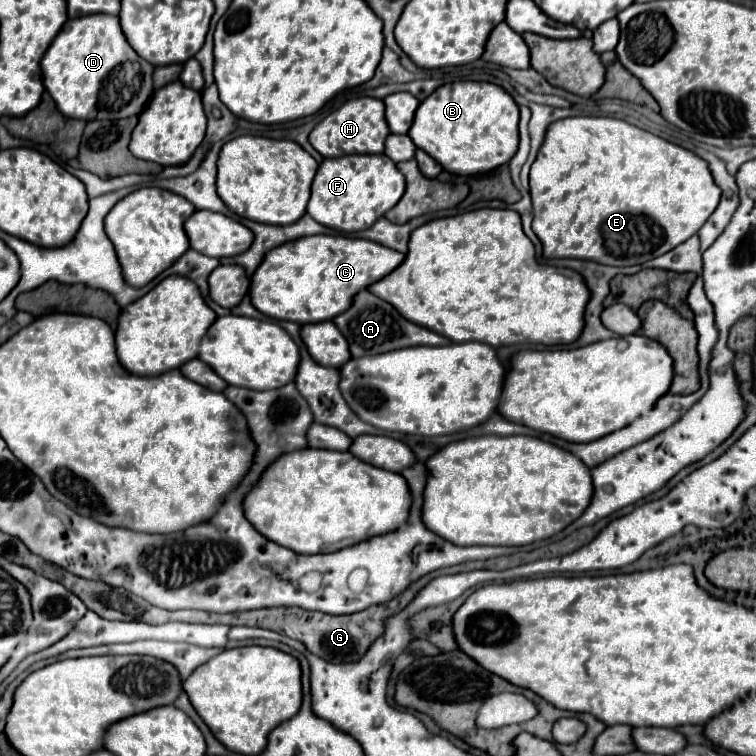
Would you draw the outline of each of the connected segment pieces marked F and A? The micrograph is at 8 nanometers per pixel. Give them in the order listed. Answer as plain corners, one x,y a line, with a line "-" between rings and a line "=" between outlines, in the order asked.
352,154
326,158
312,182
308,214
338,232
360,232
394,208
404,194
404,176
386,154
=
370,290
358,292
352,306
344,314
336,316
334,324
340,328
340,332
348,340
350,352
354,358
374,356
374,354
398,350
398,348
408,348
408,346
444,346
450,342
448,338
406,320
404,316
400,316
400,312
392,304
374,296

